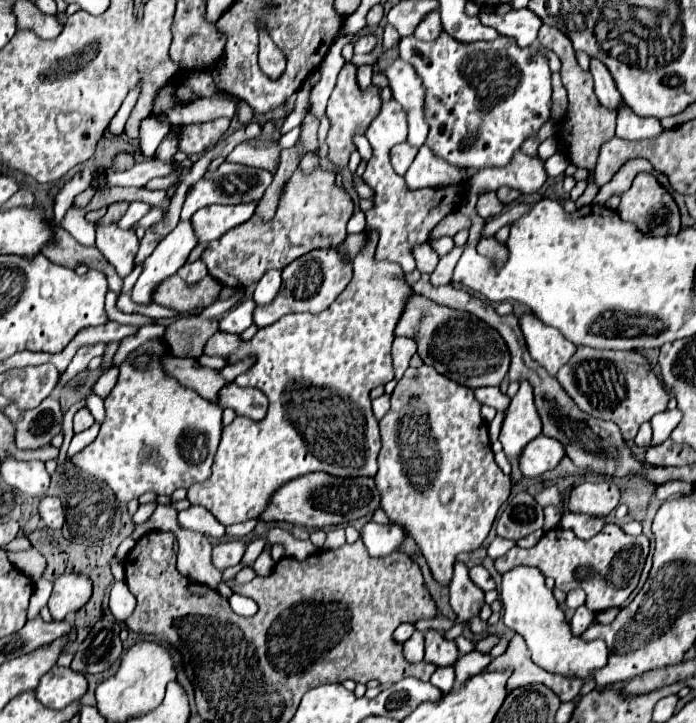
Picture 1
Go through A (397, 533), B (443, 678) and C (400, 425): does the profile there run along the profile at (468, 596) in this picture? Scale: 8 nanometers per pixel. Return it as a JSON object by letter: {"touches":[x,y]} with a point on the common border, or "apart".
{"A":"apart","B":"apart","C":{"touches":[452,572]}}

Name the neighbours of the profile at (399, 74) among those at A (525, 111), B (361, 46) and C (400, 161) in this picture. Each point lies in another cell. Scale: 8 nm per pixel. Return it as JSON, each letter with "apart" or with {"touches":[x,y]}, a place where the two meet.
{"A":{"touches":[423,95]},"B":"apart","C":{"touches":[411,145]}}

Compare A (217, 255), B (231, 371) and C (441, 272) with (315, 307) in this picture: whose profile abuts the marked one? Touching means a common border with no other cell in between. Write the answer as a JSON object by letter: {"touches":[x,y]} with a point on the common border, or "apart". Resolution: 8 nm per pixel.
{"A":{"touches":[314,249]},"B":"apart","C":"apart"}

